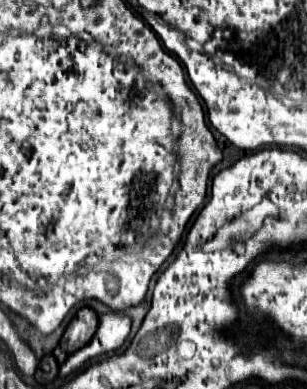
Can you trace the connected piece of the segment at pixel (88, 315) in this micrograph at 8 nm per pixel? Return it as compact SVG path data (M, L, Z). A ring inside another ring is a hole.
M81 308L77 312L77 316L71 320L71 324L67 326L59 346L53 352L57 362L63 364L63 360L67 360L67 356L77 352L85 344L89 344L91 338L95 336L95 332L97 332L97 326L99 326L97 314L91 308Z

